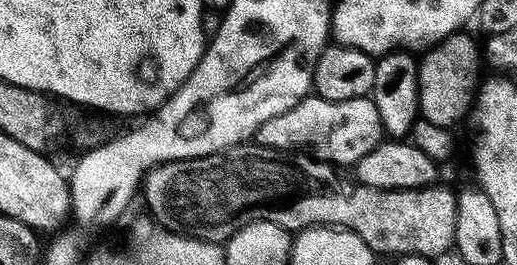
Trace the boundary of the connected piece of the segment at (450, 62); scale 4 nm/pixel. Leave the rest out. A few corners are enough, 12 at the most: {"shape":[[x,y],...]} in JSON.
{"shape":[[461,32],[420,62],[423,121],[455,127],[478,90],[482,50]]}

